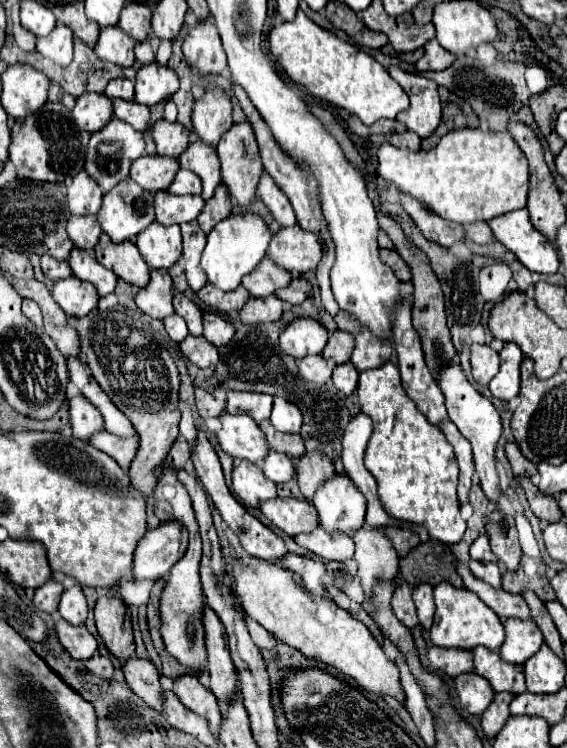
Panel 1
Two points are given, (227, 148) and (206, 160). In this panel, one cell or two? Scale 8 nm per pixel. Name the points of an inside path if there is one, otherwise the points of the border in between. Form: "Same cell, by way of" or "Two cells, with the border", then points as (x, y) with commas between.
Two cells, with the border (216, 147), (217, 157), (219, 158), (221, 164), (221, 177), (223, 183)

